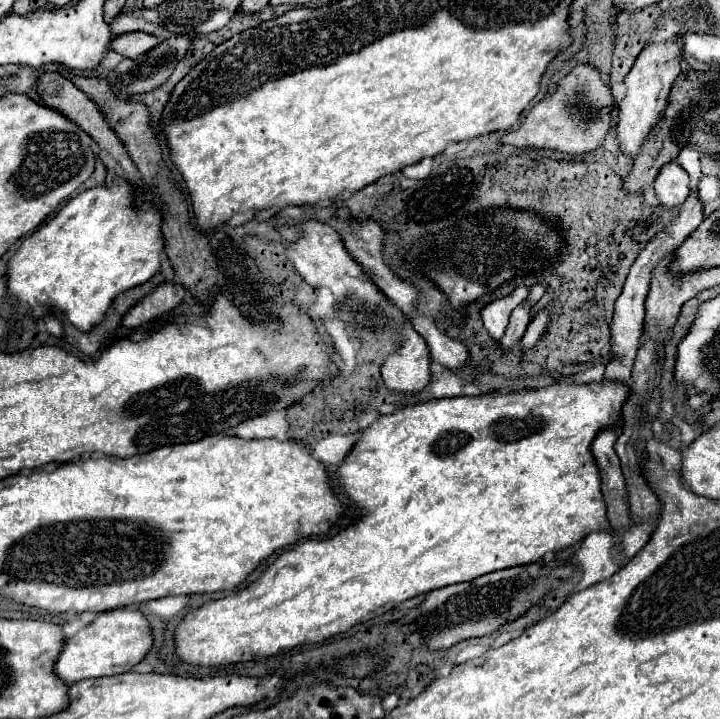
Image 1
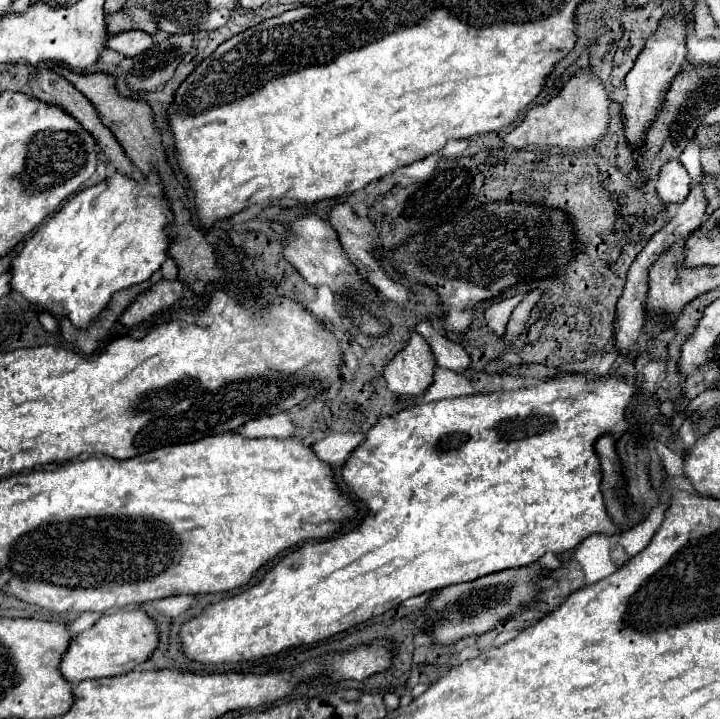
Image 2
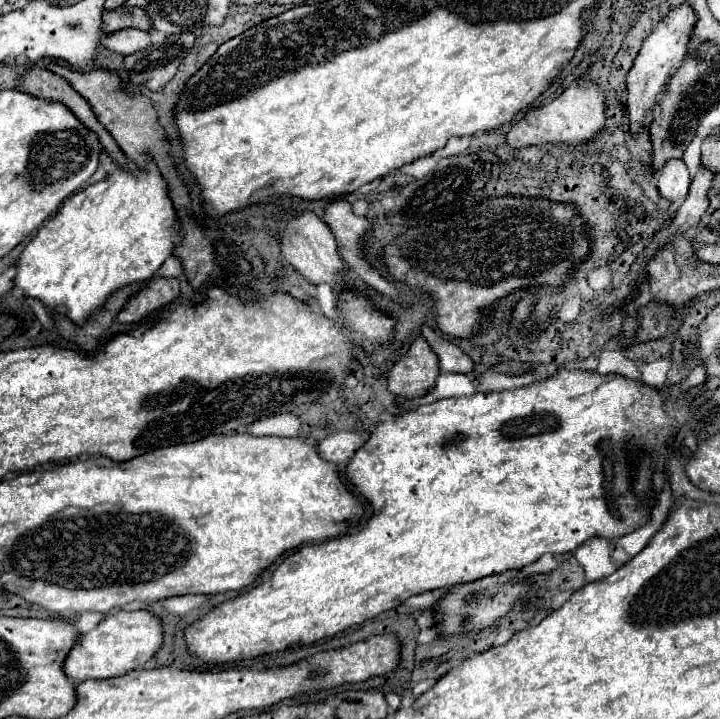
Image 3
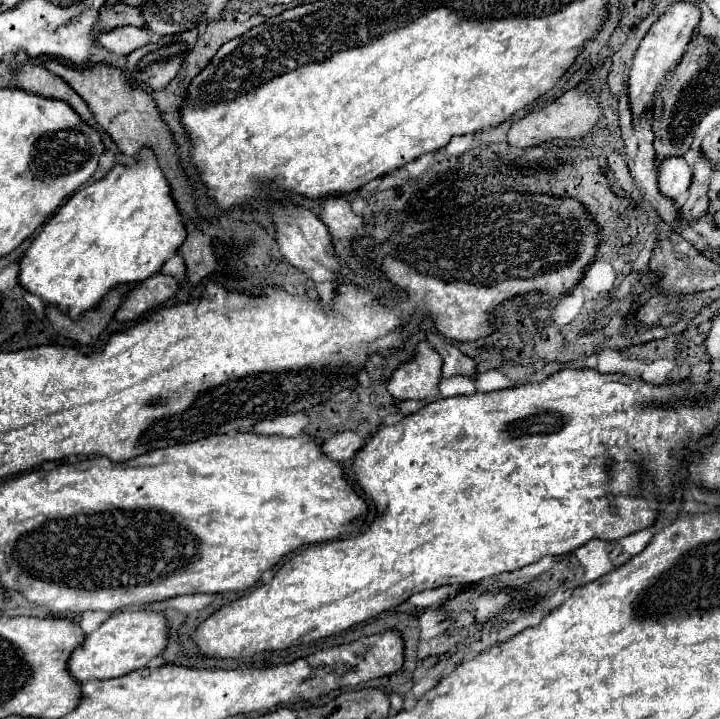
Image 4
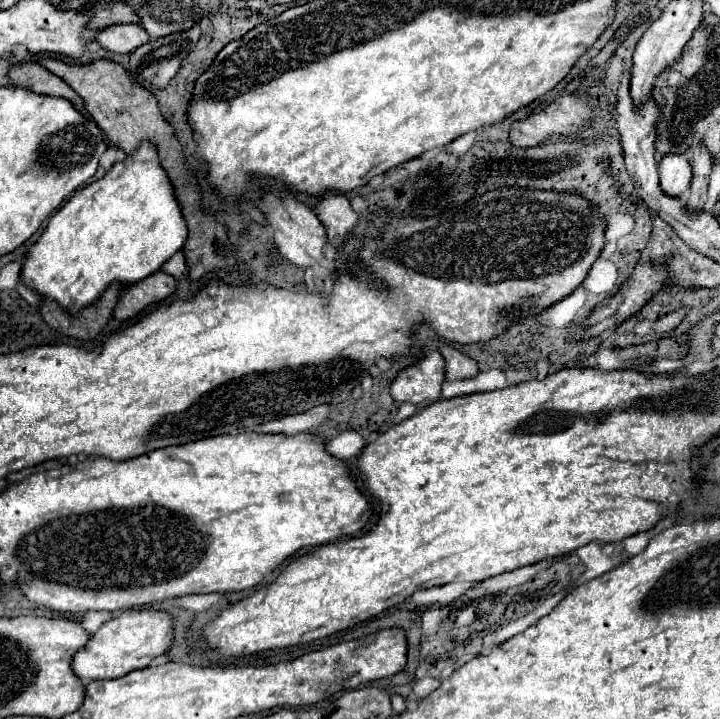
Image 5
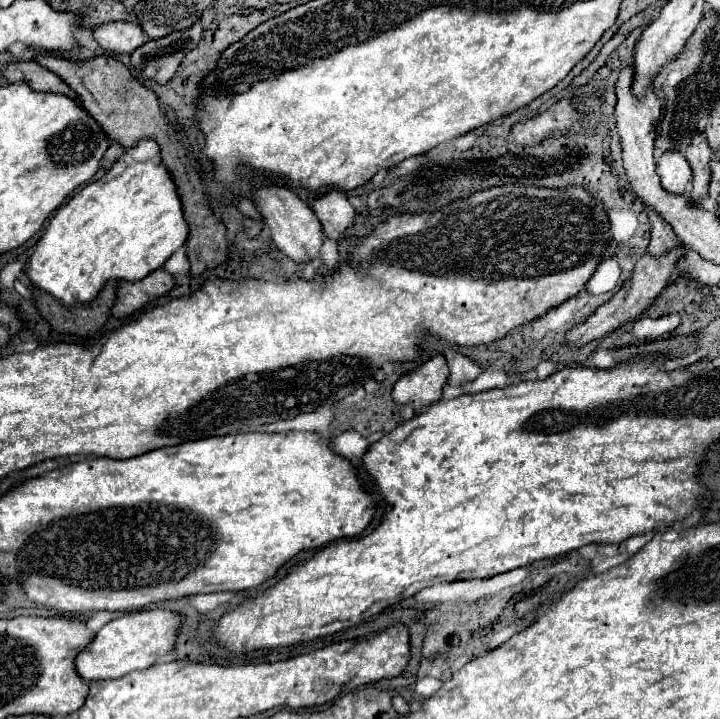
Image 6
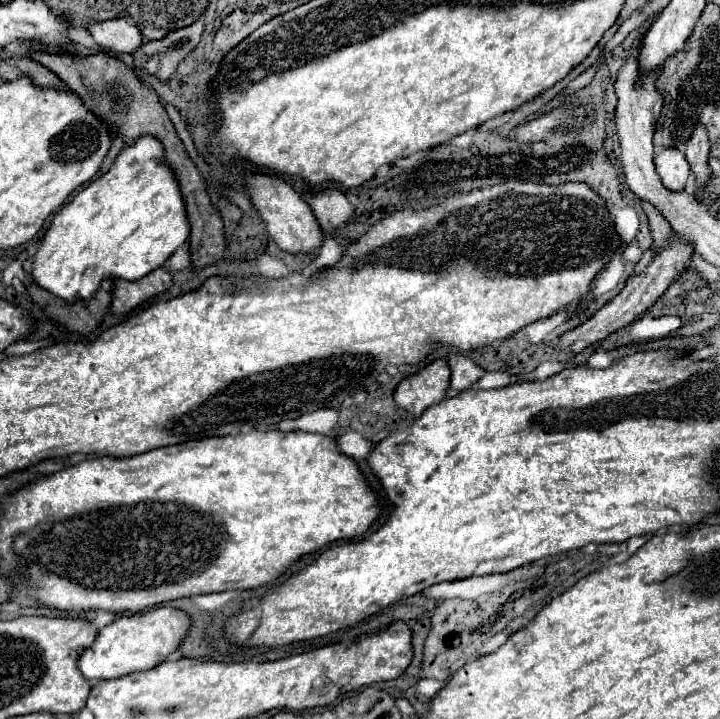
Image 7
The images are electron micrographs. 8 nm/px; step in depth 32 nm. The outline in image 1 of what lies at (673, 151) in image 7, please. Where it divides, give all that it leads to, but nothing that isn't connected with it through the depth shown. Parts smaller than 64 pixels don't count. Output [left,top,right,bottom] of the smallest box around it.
[654,162,690,208]

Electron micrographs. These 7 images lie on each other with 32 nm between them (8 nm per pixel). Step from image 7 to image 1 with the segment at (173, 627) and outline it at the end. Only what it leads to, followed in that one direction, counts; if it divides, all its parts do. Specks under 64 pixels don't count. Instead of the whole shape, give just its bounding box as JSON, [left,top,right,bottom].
[56,608,154,684]

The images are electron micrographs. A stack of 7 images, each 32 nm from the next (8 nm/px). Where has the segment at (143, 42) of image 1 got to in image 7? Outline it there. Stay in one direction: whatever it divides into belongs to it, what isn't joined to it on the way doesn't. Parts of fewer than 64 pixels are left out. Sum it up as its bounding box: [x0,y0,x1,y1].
[88,18,142,52]

